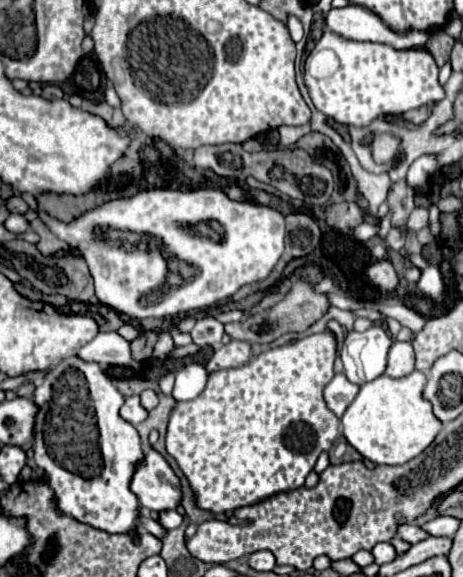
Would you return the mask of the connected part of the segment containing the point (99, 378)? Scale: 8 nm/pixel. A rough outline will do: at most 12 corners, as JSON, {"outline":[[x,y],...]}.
{"outline":[[73,354],[35,388],[59,510],[133,534],[143,462],[123,394]]}

